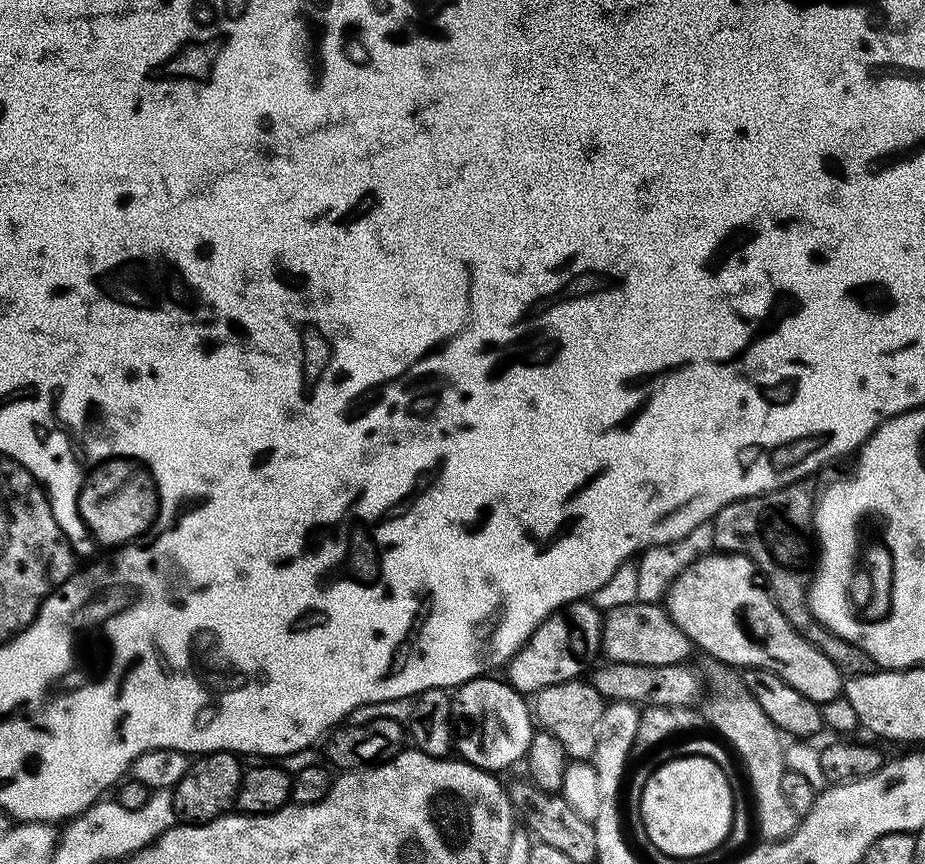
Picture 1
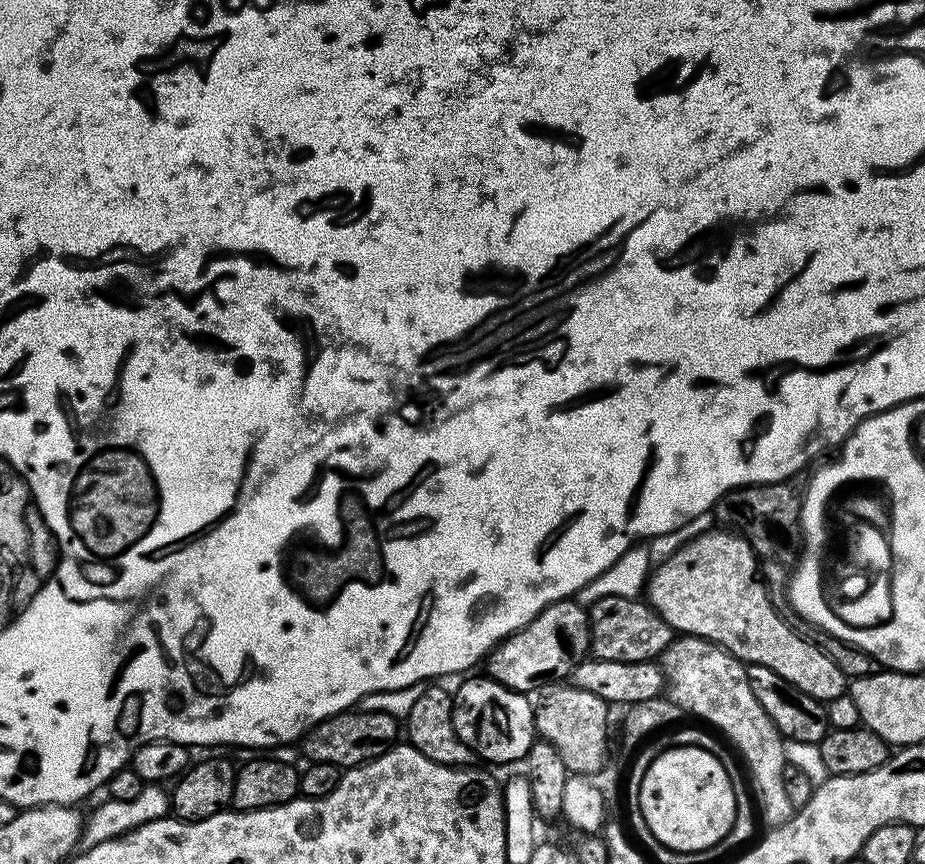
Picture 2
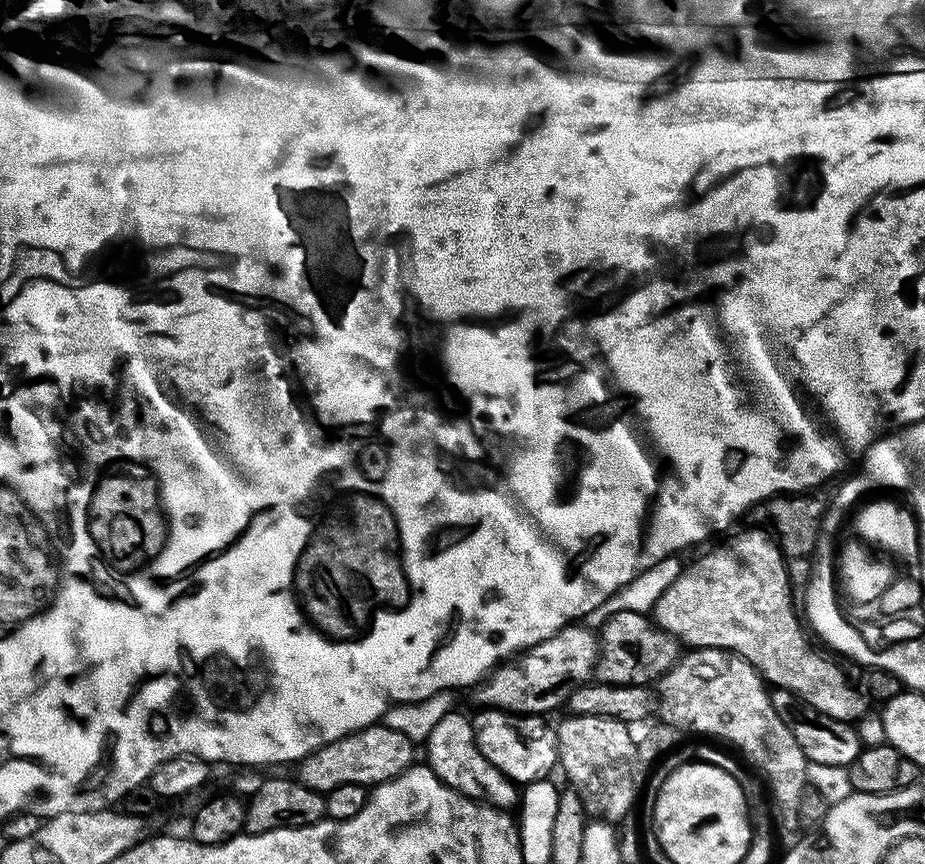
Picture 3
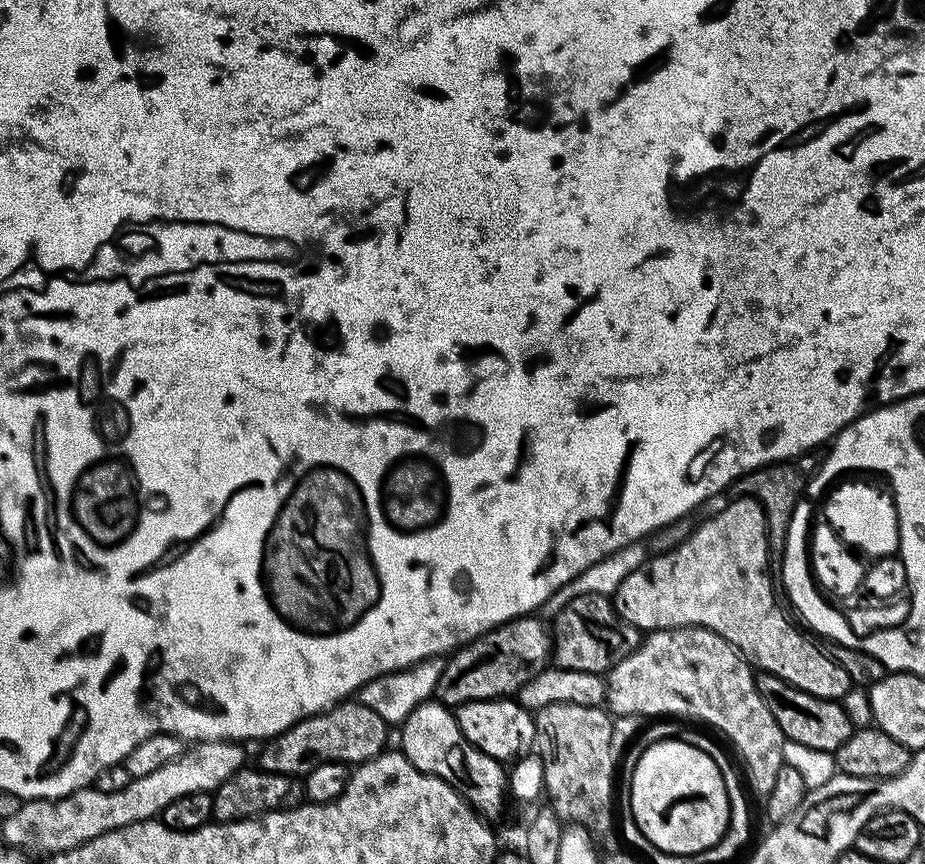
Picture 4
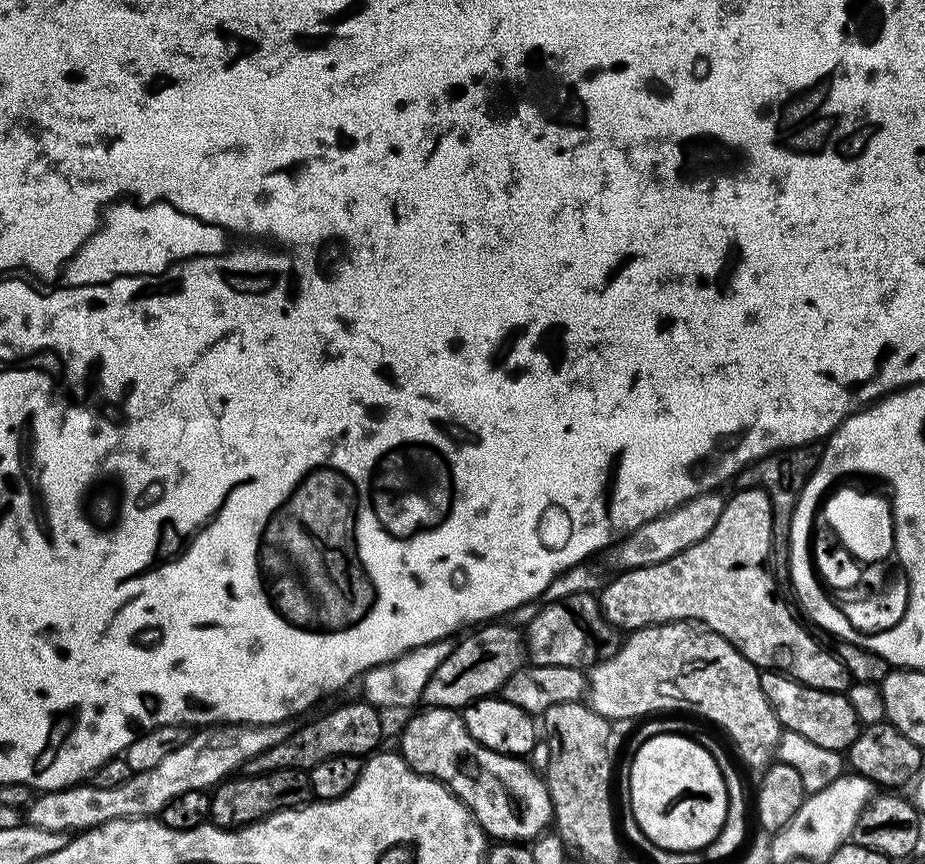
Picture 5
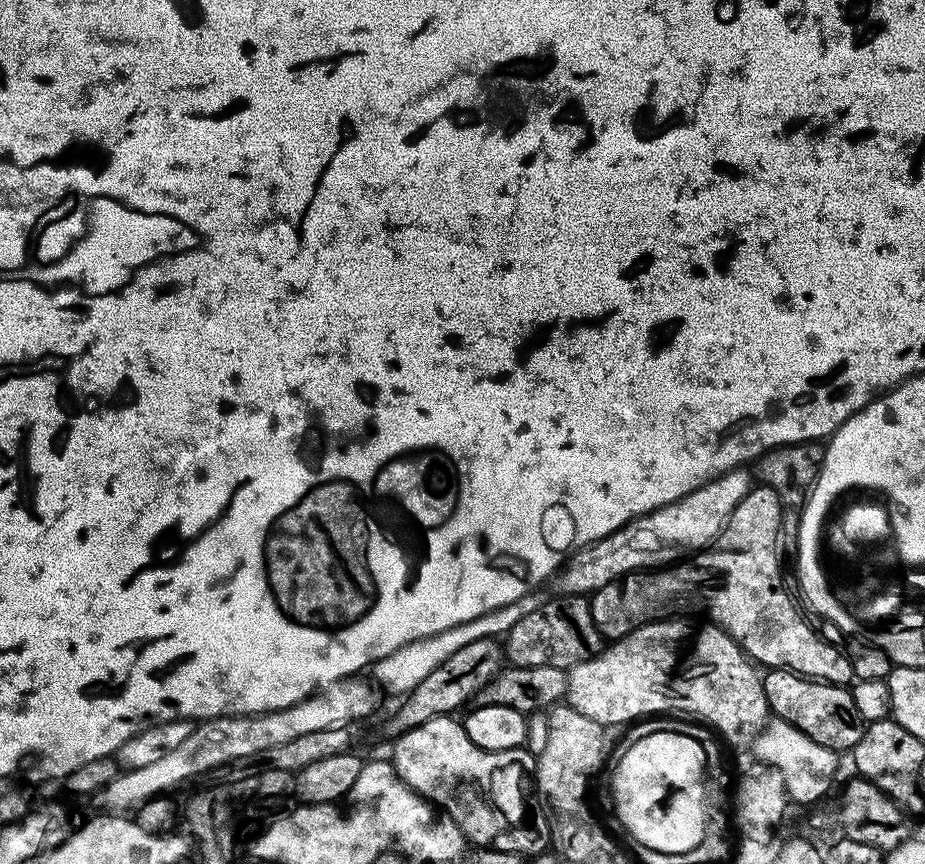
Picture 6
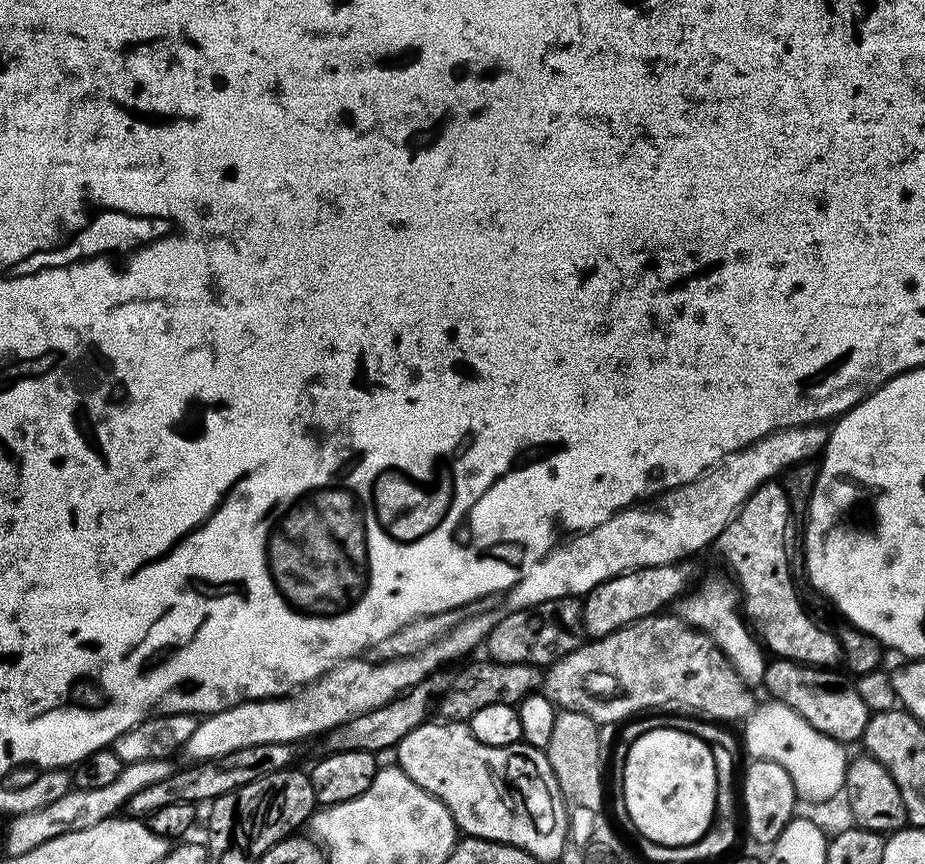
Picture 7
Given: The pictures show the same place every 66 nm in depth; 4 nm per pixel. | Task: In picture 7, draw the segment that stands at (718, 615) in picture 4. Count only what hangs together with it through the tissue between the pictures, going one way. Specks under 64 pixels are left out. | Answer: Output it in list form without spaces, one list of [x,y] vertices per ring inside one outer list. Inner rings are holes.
[[[766,483],[736,511],[736,517],[714,541],[714,548],[720,551],[729,570],[736,575],[743,615],[763,647],[776,658],[835,669],[845,663],[839,635],[835,631],[827,632],[822,625],[812,621],[792,581],[788,548],[784,545],[788,516],[788,495],[783,483]],[[679,562],[666,565],[656,565],[653,568],[638,568],[630,572],[624,572],[620,576],[612,577],[608,581],[594,586],[587,595],[583,597],[584,609],[581,610],[580,616],[584,619],[584,628],[592,638],[609,636],[614,634],[614,630],[622,630],[634,622],[638,622],[647,616],[655,616],[663,613],[664,608],[671,600],[679,601],[681,597],[689,591],[688,583],[692,580],[692,568],[688,562]]]

